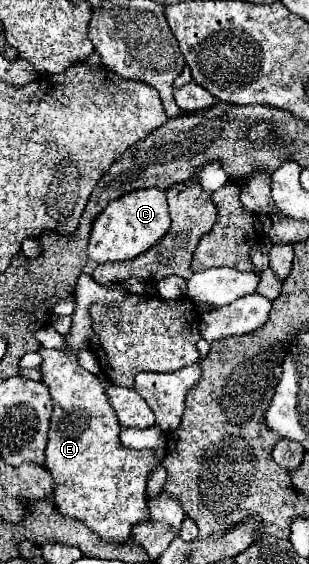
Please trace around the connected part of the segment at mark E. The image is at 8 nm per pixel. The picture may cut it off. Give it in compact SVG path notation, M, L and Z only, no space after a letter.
M80 274L74 290L76 308L72 314L72 328L64 334L66 346L62 350L40 348L40 380L46 384L54 400L46 446L46 470L54 478L54 504L60 514L88 524L100 540L116 544L128 544L132 524L148 518L146 478L156 468L156 458L152 450L118 446L120 426L104 396L104 386L96 376L76 364L74 354L80 352L80 348L88 348L92 340L92 318L88 316L88 308L96 302L116 306L122 304L126 296L128 290L124 288L110 290L96 284L92 276Z

